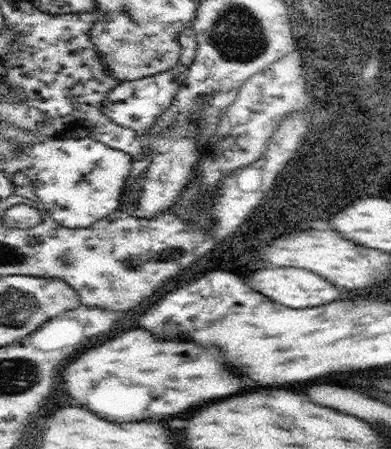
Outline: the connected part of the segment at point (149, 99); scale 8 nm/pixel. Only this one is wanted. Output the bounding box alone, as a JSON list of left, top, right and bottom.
[102,64,186,132]

